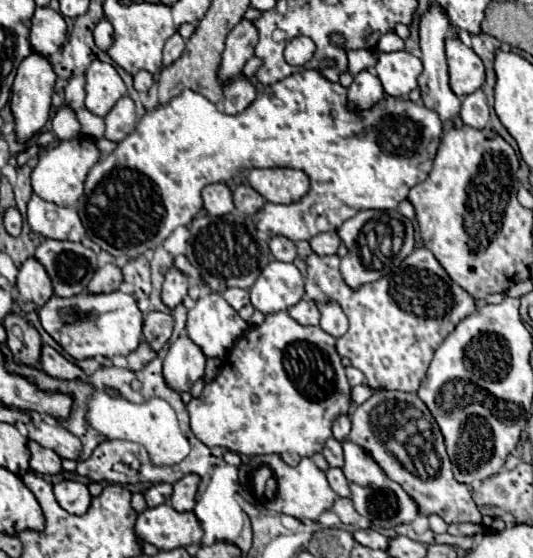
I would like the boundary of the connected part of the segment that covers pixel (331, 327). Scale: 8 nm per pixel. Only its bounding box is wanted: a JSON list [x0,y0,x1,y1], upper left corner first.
[319,302,349,338]

